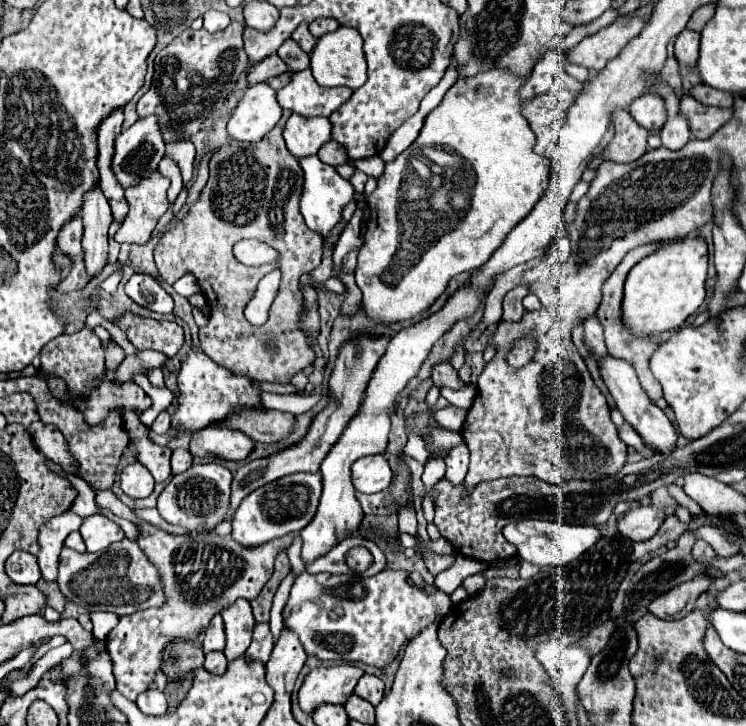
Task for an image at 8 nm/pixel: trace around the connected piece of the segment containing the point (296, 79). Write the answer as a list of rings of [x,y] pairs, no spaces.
[[[310,70],[294,72],[288,86],[278,92],[278,104],[300,116],[330,116],[338,110],[348,98],[350,88],[322,88],[314,80]]]

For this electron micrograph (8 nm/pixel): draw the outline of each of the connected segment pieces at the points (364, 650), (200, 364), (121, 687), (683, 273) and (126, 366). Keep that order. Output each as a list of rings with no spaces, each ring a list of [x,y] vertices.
[[[382,570],[370,578],[336,574],[334,588],[302,588],[302,584],[294,584],[282,610],[284,626],[300,638],[310,656],[386,668],[406,642],[434,622],[436,612],[444,616],[452,606],[448,594],[422,594],[406,582],[406,576],[406,570]]]
[[[192,348],[188,358],[184,360],[180,372],[178,372],[178,384],[180,384],[180,396],[178,404],[180,408],[172,414],[172,426],[182,430],[200,430],[206,428],[212,420],[226,418],[232,410],[244,408],[244,406],[260,406],[258,394],[250,380],[246,376],[234,376],[226,368],[214,364],[202,350]]]
[[[112,490],[96,492],[96,502],[102,508],[110,510],[112,514],[132,520],[140,526],[138,546],[148,556],[148,560],[160,570],[162,590],[166,596],[166,602],[160,608],[148,608],[134,612],[130,616],[119,617],[118,626],[112,628],[112,632],[106,638],[106,648],[114,664],[116,690],[124,694],[128,700],[136,700],[142,692],[148,690],[148,686],[160,672],[162,652],[172,642],[198,640],[200,632],[206,630],[212,616],[218,614],[222,608],[230,606],[236,598],[254,600],[260,594],[262,586],[268,582],[274,570],[276,556],[280,552],[286,552],[296,538],[296,534],[286,534],[286,538],[278,538],[274,542],[268,542],[266,546],[244,548],[230,538],[216,536],[214,532],[202,532],[198,536],[194,532],[194,534],[182,534],[182,546],[180,546],[180,536],[168,534],[152,524],[140,522],[134,516],[134,512],[116,498]]]
[[[688,236],[660,244],[628,272],[622,300],[626,328],[636,336],[646,336],[682,326],[706,298],[706,272],[708,242],[702,236]]]
[[[140,350],[132,356],[126,356],[126,360],[120,364],[120,368],[116,370],[114,378],[120,382],[132,382],[134,374],[144,374],[150,368],[162,368],[162,364],[168,360],[166,354],[156,352],[156,350]]]

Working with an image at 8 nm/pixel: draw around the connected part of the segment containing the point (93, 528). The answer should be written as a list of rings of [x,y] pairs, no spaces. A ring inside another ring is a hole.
[[[92,514],[84,518],[80,526],[80,534],[86,542],[88,552],[98,552],[114,542],[120,542],[124,538],[124,530],[110,518],[102,514]]]

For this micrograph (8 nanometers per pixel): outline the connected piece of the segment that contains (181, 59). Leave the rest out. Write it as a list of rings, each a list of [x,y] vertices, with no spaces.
[[[232,22],[226,30],[210,34],[208,30],[184,30],[154,58],[154,78],[150,90],[138,100],[138,118],[154,114],[160,124],[164,144],[190,140],[200,132],[202,124],[218,114],[230,90],[234,90],[238,72],[246,70],[248,54],[242,46],[244,24]]]

